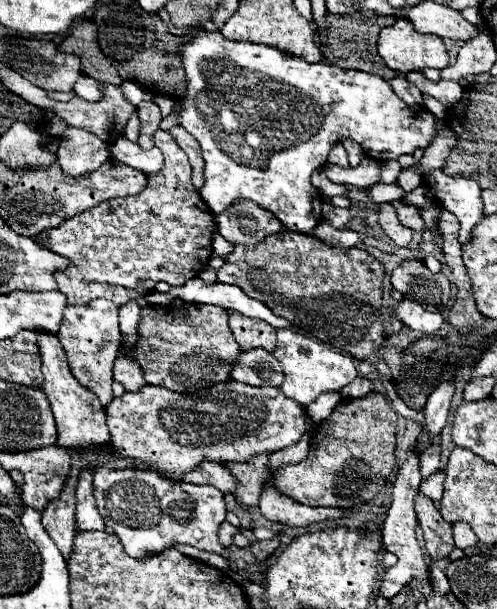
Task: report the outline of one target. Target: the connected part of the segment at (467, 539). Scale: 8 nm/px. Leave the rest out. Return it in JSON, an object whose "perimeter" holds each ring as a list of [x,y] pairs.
{"perimeter":[[[454,523],[454,541],[462,549],[478,545],[478,539],[476,539],[476,535],[468,523]]]}

